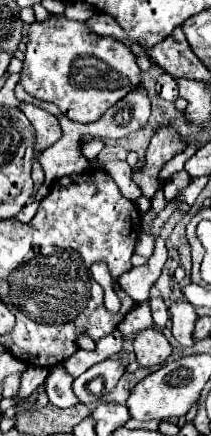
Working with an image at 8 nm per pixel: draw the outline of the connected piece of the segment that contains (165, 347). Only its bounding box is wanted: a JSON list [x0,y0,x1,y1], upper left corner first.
[133,327,171,367]

